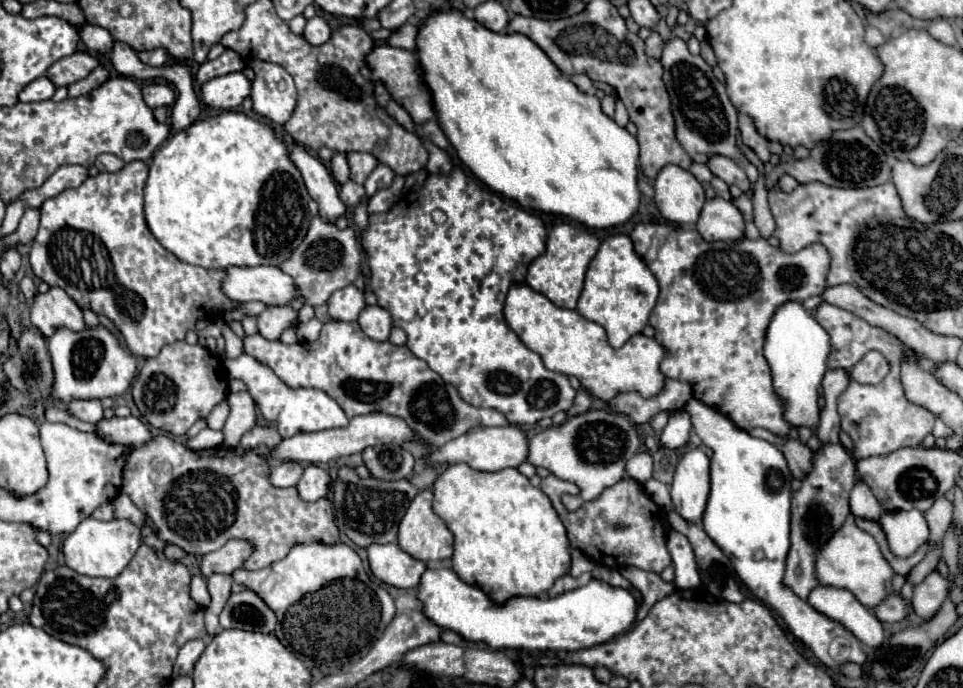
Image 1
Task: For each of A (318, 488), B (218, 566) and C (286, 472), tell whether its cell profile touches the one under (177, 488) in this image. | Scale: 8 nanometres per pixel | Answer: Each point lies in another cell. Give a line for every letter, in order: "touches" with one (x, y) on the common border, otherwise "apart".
A: touches (306, 500)
B: touches (229, 540)
C: touches (273, 484)

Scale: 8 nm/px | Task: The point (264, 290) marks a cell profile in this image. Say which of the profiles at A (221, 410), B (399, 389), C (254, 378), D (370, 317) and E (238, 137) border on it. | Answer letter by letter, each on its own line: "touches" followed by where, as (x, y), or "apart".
A: apart
B: apart
C: apart
D: apart
E: touches (252, 266)

